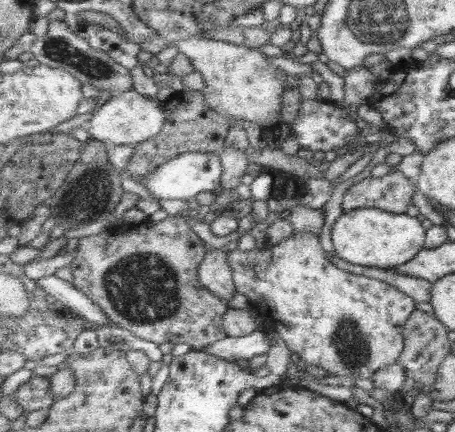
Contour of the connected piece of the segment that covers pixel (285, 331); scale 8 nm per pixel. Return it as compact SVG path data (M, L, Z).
M295 232L291 238L280 242L278 245L265 244L262 249L258 250L258 248L256 248L251 252L243 252L236 249L232 252L228 252L228 254L228 262L232 265L232 271L234 271L236 290L248 298L252 307L260 310L266 318L270 318L270 320L266 320L266 322L274 326L274 330L288 343L288 347L300 356L300 361L304 362L307 368L322 371L332 376L344 376L351 379L360 377L372 380L372 375L374 375L376 371L380 371L384 367L392 367L398 363L398 359L402 356L402 349L405 347L404 327L408 323L410 316L415 312L415 306L417 304L417 300L414 300L414 297L408 296L408 293L394 287L394 285L388 284L388 282L375 279L374 277L360 276L348 272L346 269L338 268L334 262L329 260L324 250L322 250L319 236L309 233Z

